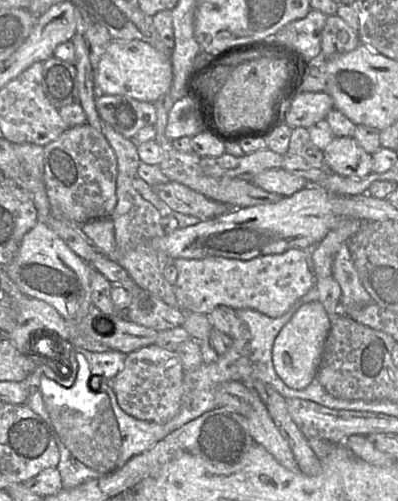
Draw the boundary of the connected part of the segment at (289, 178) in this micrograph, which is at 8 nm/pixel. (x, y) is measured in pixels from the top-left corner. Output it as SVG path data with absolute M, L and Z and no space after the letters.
M282 168L265 170L254 176L250 182L283 197L291 196L310 185L305 178L292 175Z

